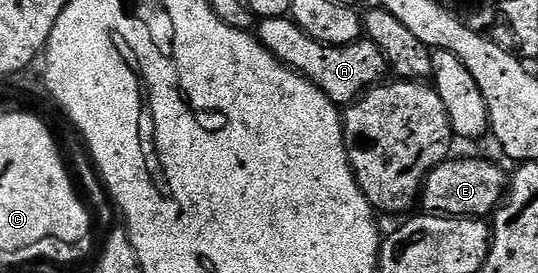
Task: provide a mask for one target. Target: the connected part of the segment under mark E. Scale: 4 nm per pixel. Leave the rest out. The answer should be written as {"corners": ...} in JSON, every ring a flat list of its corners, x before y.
{"corners":[[454,158,440,162,424,177,419,205,427,213,443,214,449,218,487,219,500,205,508,189,509,175,506,170,504,174,498,163,487,162,484,158]]}

